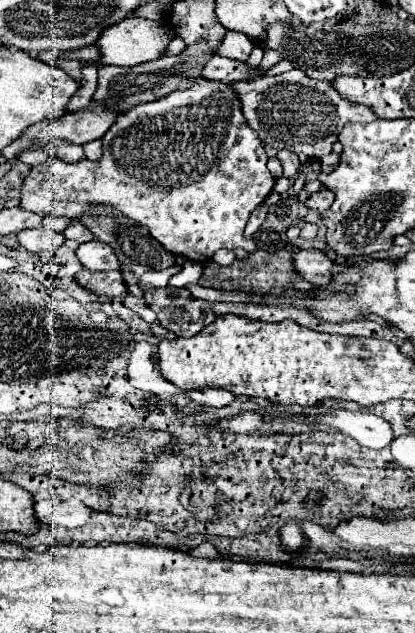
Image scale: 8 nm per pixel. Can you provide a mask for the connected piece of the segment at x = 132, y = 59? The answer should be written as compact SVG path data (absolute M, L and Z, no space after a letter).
M137 16L123 18L121 22L107 26L107 30L97 40L97 46L101 50L99 64L129 68L129 66L137 66L143 62L151 62L165 52L165 46L169 44L171 36L173 34L169 34L169 26L165 26L165 22L153 22L153 20L145 20L145 18L137 18Z

